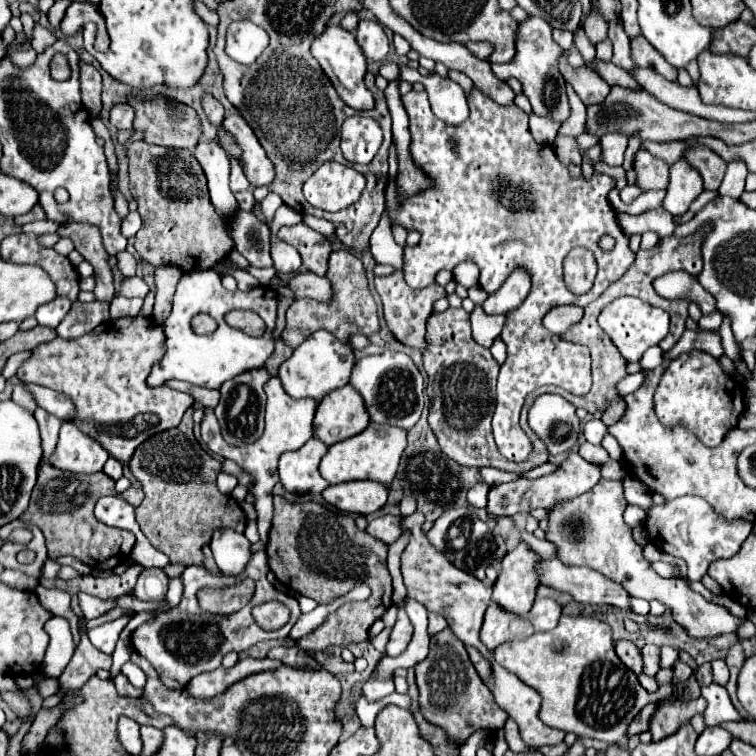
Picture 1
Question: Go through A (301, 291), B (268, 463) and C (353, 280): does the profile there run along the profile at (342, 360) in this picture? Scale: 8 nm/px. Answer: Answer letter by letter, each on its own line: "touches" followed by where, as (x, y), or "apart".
A: apart
B: touches (291, 395)
C: touches (326, 331)

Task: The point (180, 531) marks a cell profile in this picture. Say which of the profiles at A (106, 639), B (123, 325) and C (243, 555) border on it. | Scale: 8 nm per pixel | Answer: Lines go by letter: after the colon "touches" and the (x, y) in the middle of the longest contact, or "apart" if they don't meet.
A: apart
B: touches (157, 433)
C: touches (224, 528)

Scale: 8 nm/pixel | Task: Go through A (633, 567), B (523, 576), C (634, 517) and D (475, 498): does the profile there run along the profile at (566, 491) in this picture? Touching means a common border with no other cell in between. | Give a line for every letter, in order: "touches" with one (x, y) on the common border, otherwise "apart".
A: touches (577, 495)
B: apart
C: apart
D: touches (487, 497)

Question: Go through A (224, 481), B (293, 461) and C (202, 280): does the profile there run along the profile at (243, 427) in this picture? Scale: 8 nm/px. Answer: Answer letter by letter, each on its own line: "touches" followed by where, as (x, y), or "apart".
A: apart
B: apart
C: touches (240, 373)

